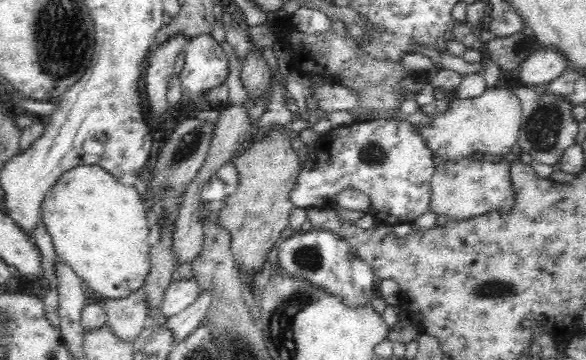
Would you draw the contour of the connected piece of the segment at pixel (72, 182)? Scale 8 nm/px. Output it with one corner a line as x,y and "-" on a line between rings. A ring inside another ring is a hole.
92,164
62,173
43,198
40,218
50,233
55,255
74,269
87,289
120,300
140,290
150,272
149,213
134,186
125,186

